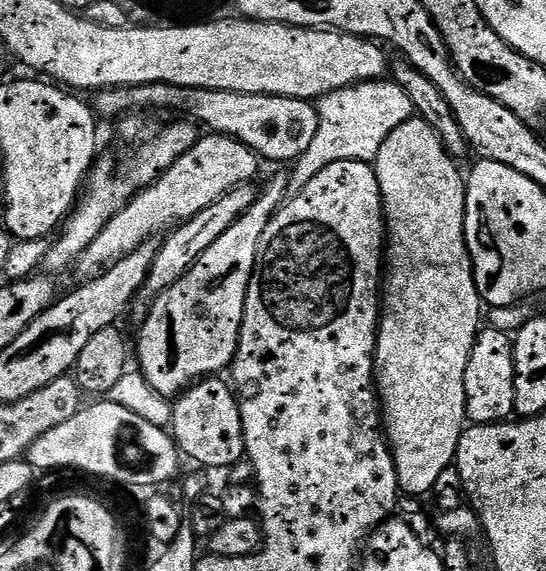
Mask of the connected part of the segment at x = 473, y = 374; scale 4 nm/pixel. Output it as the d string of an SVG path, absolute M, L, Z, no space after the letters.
M491 326L476 336L466 362L466 417L472 424L498 424L507 421L516 411L514 406L513 337Z

